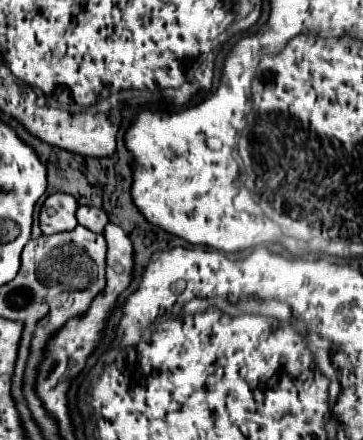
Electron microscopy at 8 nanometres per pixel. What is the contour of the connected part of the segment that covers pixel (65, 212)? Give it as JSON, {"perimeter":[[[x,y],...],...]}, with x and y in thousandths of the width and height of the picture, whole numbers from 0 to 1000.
{"perimeter":[[[179,439],[135,443],[107,480],[113,525],[124,534],[146,534],[146,530],[207,520],[212,511],[207,480],[212,480],[212,457],[196,443]]]}

